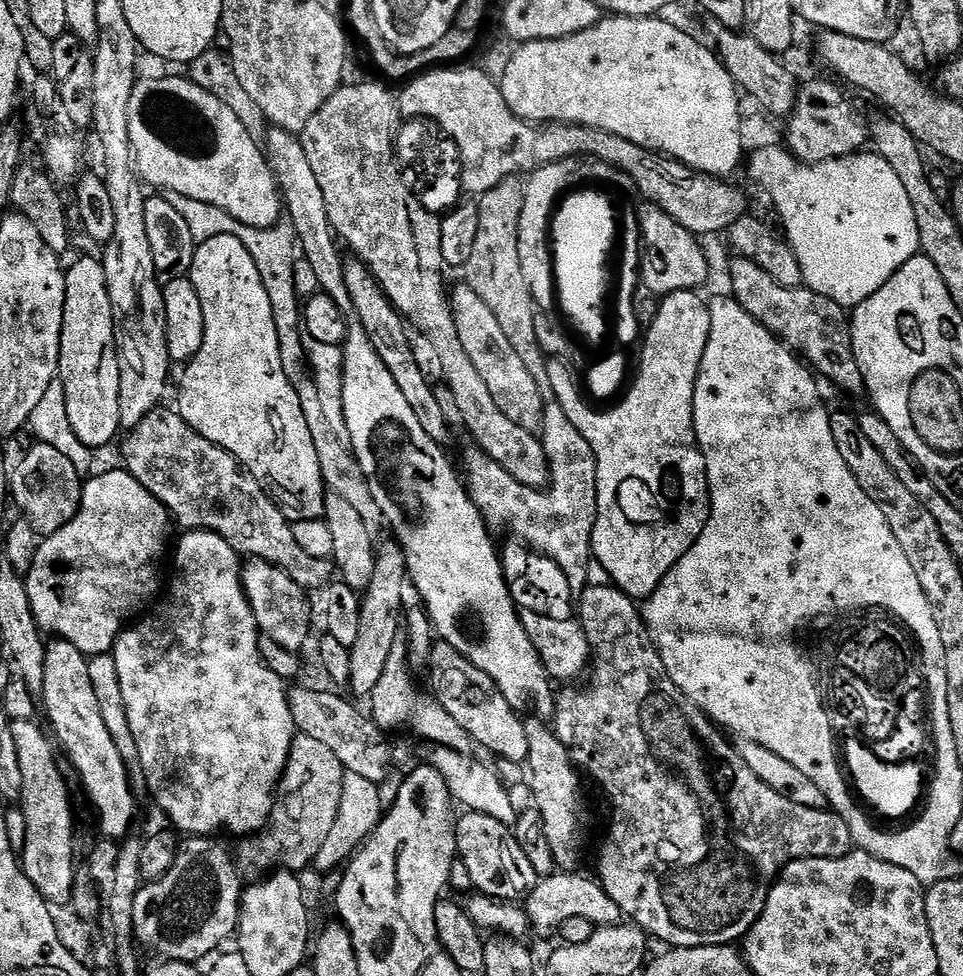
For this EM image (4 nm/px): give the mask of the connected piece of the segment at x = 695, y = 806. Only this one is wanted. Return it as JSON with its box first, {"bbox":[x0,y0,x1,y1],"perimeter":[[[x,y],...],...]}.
{"bbox":[554,583,854,948],"perimeter":[[[611,583],[607,584],[589,584],[583,592],[579,593],[578,600],[580,600],[580,616],[578,615],[578,623],[583,628],[586,638],[588,639],[588,650],[590,653],[590,671],[587,673],[586,681],[588,685],[585,686],[581,692],[575,692],[575,687],[564,686],[556,692],[556,714],[554,717],[554,731],[556,737],[562,742],[562,746],[566,746],[568,757],[576,765],[577,769],[585,777],[588,776],[597,784],[598,787],[604,788],[606,795],[612,799],[612,829],[609,830],[609,840],[605,842],[604,849],[600,852],[600,876],[598,875],[598,883],[606,890],[606,894],[610,898],[614,898],[614,902],[618,902],[621,913],[636,927],[647,932],[649,937],[660,940],[665,940],[668,946],[672,948],[701,948],[702,946],[718,946],[719,944],[735,945],[737,942],[743,941],[748,932],[754,926],[754,922],[758,922],[758,918],[762,914],[762,910],[768,901],[768,891],[776,882],[776,877],[779,876],[781,870],[786,865],[794,863],[796,860],[809,860],[810,858],[842,858],[846,853],[853,851],[854,845],[852,843],[852,835],[850,834],[850,826],[845,820],[839,816],[838,813],[829,810],[828,808],[811,808],[810,806],[798,806],[798,802],[790,802],[790,798],[782,798],[782,794],[778,794],[774,790],[770,790],[770,786],[766,786],[766,782],[762,782],[762,778],[758,778],[758,774],[754,774],[754,770],[750,770],[750,766],[746,764],[744,759],[740,756],[739,751],[735,747],[728,745],[729,737],[717,725],[713,724],[704,712],[695,704],[690,702],[690,698],[686,698],[686,694],[682,694],[678,690],[678,686],[674,686],[674,682],[668,678],[668,671],[664,668],[664,663],[661,662],[660,656],[656,652],[654,642],[648,633],[648,627],[644,624],[642,619],[641,609],[638,607],[637,601],[633,600],[623,592],[621,588],[613,586]]]}

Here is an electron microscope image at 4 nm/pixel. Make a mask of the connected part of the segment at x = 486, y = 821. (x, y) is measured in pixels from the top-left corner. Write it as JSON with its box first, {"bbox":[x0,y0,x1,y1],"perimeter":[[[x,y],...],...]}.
{"bbox":[456,811,538,902],"perimeter":[[[465,811],[463,815],[464,817],[459,817],[456,820],[456,850],[459,863],[464,863],[464,868],[468,871],[473,886],[476,887],[473,889],[477,893],[492,896],[495,900],[507,900],[509,902],[519,901],[521,897],[531,892],[538,877],[534,866],[530,866],[530,861],[526,859],[526,854],[522,854],[513,829],[507,824],[498,822],[495,818],[487,817],[484,813]]]}

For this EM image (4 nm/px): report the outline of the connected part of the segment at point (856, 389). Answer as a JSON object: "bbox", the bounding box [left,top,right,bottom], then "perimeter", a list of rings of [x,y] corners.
{"bbox":[728,256,866,397],"perimeter":[[[736,256],[733,261],[728,268],[728,280],[732,283],[731,295],[735,296],[740,305],[759,324],[769,328],[777,340],[784,341],[793,352],[803,357],[821,377],[824,375],[830,383],[837,384],[842,391],[852,396],[863,397],[866,389],[862,370],[858,370],[856,356],[852,353],[849,313],[830,302],[830,298],[822,298],[822,294],[812,292],[807,286],[778,286],[778,282],[774,282],[774,278],[770,278],[762,266],[745,256]]]}

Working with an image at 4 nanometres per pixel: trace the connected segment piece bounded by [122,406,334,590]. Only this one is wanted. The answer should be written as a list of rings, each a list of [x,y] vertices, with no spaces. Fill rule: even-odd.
[[[158,406],[146,414],[136,428],[127,433],[124,440],[123,471],[129,472],[162,506],[166,506],[169,517],[181,524],[184,530],[207,530],[218,534],[241,557],[265,560],[278,566],[298,586],[305,590],[323,589],[333,579],[334,564],[331,559],[310,558],[302,546],[298,546],[292,534],[292,524],[280,513],[276,501],[264,491],[257,480],[241,469],[240,463],[226,450],[214,446],[202,434],[198,434],[181,418],[179,411],[172,412],[165,406]]]

